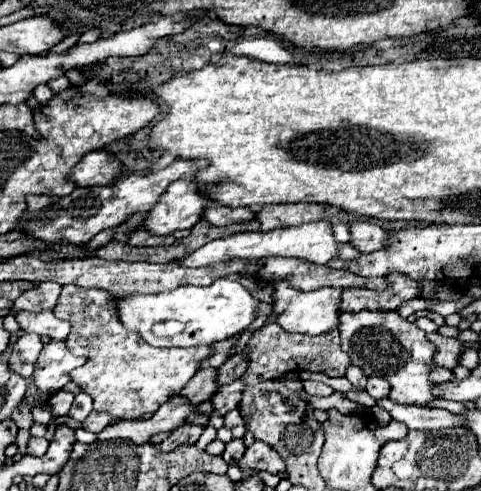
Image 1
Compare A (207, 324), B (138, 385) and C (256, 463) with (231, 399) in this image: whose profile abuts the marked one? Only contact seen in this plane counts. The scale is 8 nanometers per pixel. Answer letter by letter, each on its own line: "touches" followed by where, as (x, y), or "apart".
A: apart
B: apart
C: apart

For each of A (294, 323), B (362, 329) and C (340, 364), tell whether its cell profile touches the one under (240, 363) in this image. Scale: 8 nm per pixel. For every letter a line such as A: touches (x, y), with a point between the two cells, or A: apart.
A: apart
B: apart
C: touches (247, 364)

